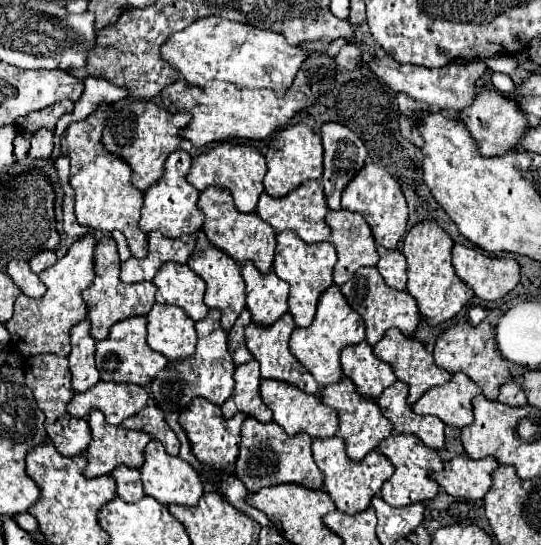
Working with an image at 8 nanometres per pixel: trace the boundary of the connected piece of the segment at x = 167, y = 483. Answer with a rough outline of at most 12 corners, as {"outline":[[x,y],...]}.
{"outline":[[158,441],[144,449],[140,481],[162,505],[194,507],[198,471]]}

